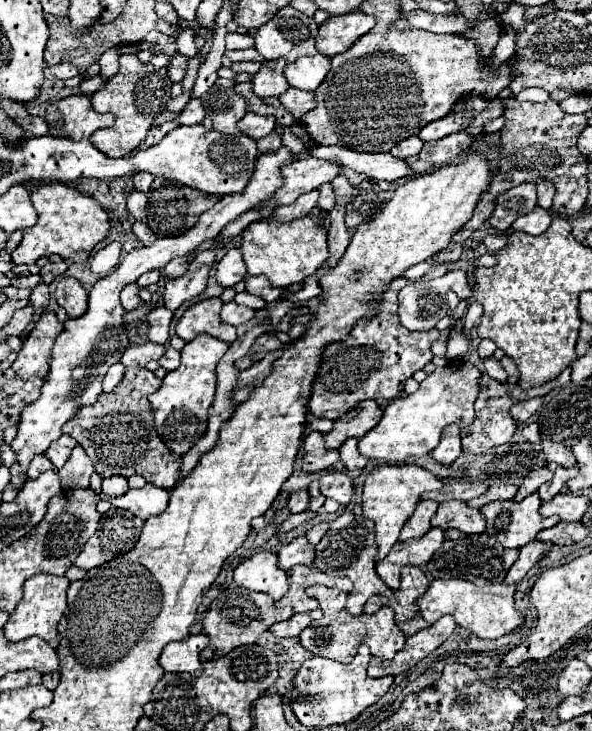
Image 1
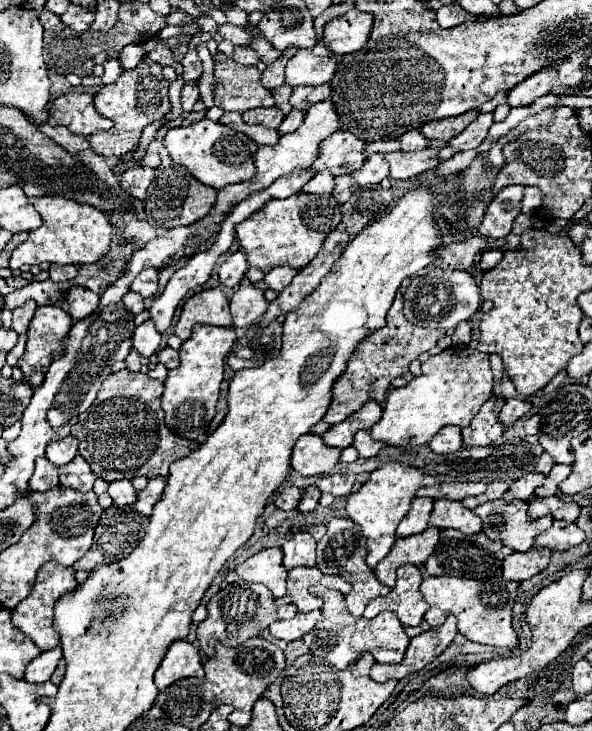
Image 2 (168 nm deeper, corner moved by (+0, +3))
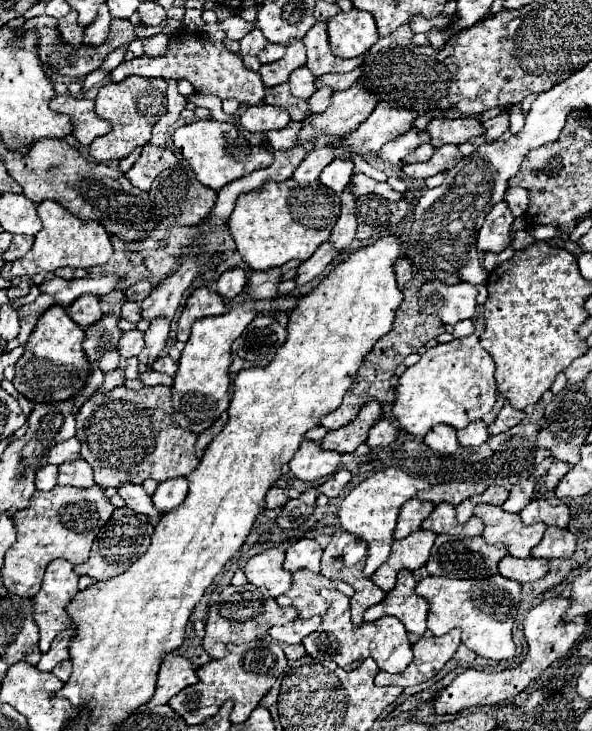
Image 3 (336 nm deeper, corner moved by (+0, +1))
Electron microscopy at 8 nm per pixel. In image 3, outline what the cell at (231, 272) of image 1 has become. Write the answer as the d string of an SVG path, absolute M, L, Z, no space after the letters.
M233 268L217 280L217 294L225 300L233 300L243 292L243 286L245 286L245 272L241 268Z

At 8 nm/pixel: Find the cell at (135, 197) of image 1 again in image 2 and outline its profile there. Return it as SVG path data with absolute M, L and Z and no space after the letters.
M145 166L129 168L121 176L121 188L139 200L145 200L145 192L151 182L153 182L153 168L145 168Z

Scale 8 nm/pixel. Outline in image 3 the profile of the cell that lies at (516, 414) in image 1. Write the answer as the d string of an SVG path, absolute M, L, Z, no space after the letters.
M505 402L505 404L503 404L503 410L501 410L499 416L497 416L497 420L489 426L489 432L491 432L491 434L501 434L501 432L513 428L515 424L519 424L523 418L525 418L525 412L515 410L515 408L511 408L509 402Z

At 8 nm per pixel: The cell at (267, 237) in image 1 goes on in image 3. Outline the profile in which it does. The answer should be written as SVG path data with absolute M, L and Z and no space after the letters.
M291 178L285 182L265 182L261 188L237 198L227 228L243 260L253 270L269 270L283 266L287 260L307 260L313 256L319 244L329 240L339 216L339 204L339 194L317 180L303 186Z

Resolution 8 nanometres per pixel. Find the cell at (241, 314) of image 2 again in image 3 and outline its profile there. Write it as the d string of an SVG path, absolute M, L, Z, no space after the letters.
M271 268L269 272L253 272L251 284L245 288L255 300L271 300L277 296L277 284L281 282L281 268Z

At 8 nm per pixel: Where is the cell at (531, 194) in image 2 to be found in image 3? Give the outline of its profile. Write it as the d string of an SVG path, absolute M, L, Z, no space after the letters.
M511 186L509 190L507 190L507 194L505 194L505 202L507 202L507 206L511 208L511 212L513 212L513 216L523 216L525 212L527 212L527 198L529 194L523 190L523 188L517 188L517 186Z

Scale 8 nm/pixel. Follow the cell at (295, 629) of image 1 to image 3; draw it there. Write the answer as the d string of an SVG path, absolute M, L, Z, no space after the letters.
M313 616L309 620L303 618L295 618L293 622L285 624L285 626L273 626L269 630L269 636L281 644L301 644L301 640L311 634L317 626L321 624L319 616Z

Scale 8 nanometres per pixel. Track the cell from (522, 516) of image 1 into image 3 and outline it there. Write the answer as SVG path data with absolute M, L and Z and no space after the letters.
M477 504L475 516L485 522L483 540L487 544L505 544L509 554L515 558L527 558L531 548L543 538L545 524L537 522L533 526L525 526L519 514L509 514L501 506Z

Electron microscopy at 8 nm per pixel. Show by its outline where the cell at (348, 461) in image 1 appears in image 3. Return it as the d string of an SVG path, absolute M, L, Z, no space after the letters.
M383 418L383 420L379 420L379 422L369 430L367 444L369 444L371 448L375 448L375 446L389 446L391 442L397 440L399 434L401 434L401 432L399 432L399 428L393 424L393 420Z

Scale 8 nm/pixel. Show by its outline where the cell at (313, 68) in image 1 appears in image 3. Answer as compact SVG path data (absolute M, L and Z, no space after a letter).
M307 66L297 68L291 78L289 78L289 86L291 86L291 94L303 100L309 100L309 96L317 90L315 82L313 82L313 74L309 72Z

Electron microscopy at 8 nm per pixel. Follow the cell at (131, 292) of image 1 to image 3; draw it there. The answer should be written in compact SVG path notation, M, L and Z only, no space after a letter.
M125 302L121 306L121 320L129 320L129 322L139 322L141 320L141 308L137 302Z

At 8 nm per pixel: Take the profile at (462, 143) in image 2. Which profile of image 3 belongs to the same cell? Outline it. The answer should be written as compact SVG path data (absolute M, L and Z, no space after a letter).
M507 110L501 112L497 118L491 118L491 120L483 122L483 126L485 126L485 138L487 140L499 138L503 132L509 130L509 112Z

